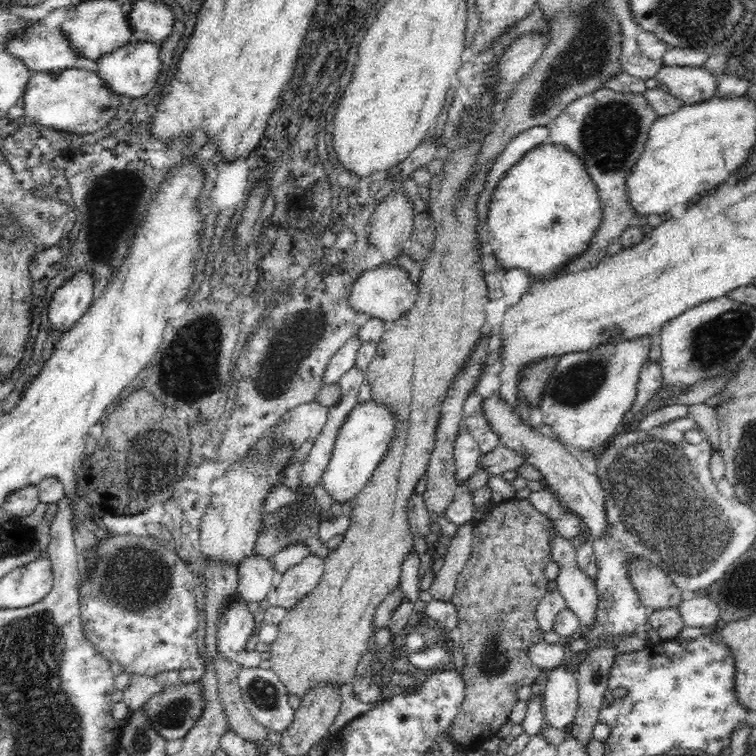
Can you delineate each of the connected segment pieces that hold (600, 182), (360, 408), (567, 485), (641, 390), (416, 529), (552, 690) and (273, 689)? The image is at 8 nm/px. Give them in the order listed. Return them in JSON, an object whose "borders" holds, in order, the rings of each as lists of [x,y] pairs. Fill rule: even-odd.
{"borders":[[[[607,88],[595,90],[577,98],[567,106],[549,125],[549,141],[554,145],[578,154],[588,168],[590,178],[599,190],[603,206],[603,217],[596,229],[591,244],[576,262],[586,262],[596,252],[606,248],[614,238],[620,237],[624,229],[636,224],[635,210],[632,210],[628,197],[628,174],[636,168],[640,160],[652,123],[657,119],[656,111],[643,94],[633,92],[614,92]]],[[[375,401],[358,404],[350,411],[338,432],[330,462],[322,474],[322,486],[334,500],[338,500],[340,504],[352,502],[360,490],[368,484],[388,450],[388,444],[394,436],[394,426],[396,426],[395,416],[389,412],[388,407]]],[[[496,392],[490,398],[486,398],[481,406],[486,413],[488,423],[501,438],[501,444],[514,452],[518,451],[525,462],[537,468],[563,509],[578,515],[582,526],[592,538],[599,537],[605,531],[607,522],[605,522],[605,495],[597,475],[588,473],[559,440],[548,436],[546,430],[535,430],[525,426],[516,410],[512,410],[500,397],[497,397]]],[[[647,362],[640,370],[638,382],[638,394],[636,396],[635,405],[632,406],[624,417],[623,424],[631,424],[640,413],[643,407],[652,400],[654,394],[658,393],[664,385],[664,377],[662,377],[662,370],[656,362]]],[[[416,491],[413,494],[415,496],[408,502],[409,527],[414,537],[413,550],[420,555],[426,552],[429,543],[426,542],[425,536],[431,532],[433,526],[423,496]]],[[[567,665],[553,668],[543,690],[543,711],[546,724],[563,728],[573,722],[578,708],[577,675]]],[[[242,666],[237,679],[244,706],[258,723],[280,733],[289,727],[295,710],[288,704],[286,687],[271,668]]]]}

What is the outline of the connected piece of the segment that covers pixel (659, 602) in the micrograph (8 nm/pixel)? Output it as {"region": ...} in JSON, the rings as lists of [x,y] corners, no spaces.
{"region":[[[636,558],[630,562],[630,579],[644,607],[654,611],[678,608],[682,590],[660,567],[649,564],[643,558]]]}

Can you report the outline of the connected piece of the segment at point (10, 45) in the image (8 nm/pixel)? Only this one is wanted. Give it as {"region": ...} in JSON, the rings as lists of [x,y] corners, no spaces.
{"region":[[[40,23],[26,27],[3,46],[12,56],[20,58],[32,73],[66,69],[76,66],[80,60],[80,55],[60,27]]]}

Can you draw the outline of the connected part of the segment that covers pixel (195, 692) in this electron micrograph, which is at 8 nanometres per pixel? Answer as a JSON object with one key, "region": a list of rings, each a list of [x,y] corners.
{"region":[[[174,683],[164,687],[150,698],[147,706],[148,719],[155,731],[167,740],[187,736],[196,724],[206,703],[198,683]]]}

